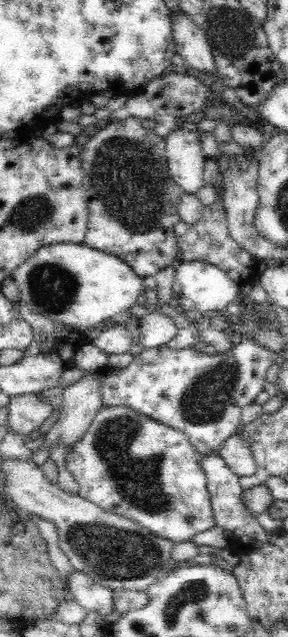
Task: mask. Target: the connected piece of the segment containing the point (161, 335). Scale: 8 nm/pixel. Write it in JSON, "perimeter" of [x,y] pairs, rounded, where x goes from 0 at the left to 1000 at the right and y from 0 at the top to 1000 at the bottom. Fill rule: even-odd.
{"perimeter":[[[521,491],[486,501],[486,542],[500,548],[549,548],[583,542],[618,526],[618,516],[569,491]]]}

